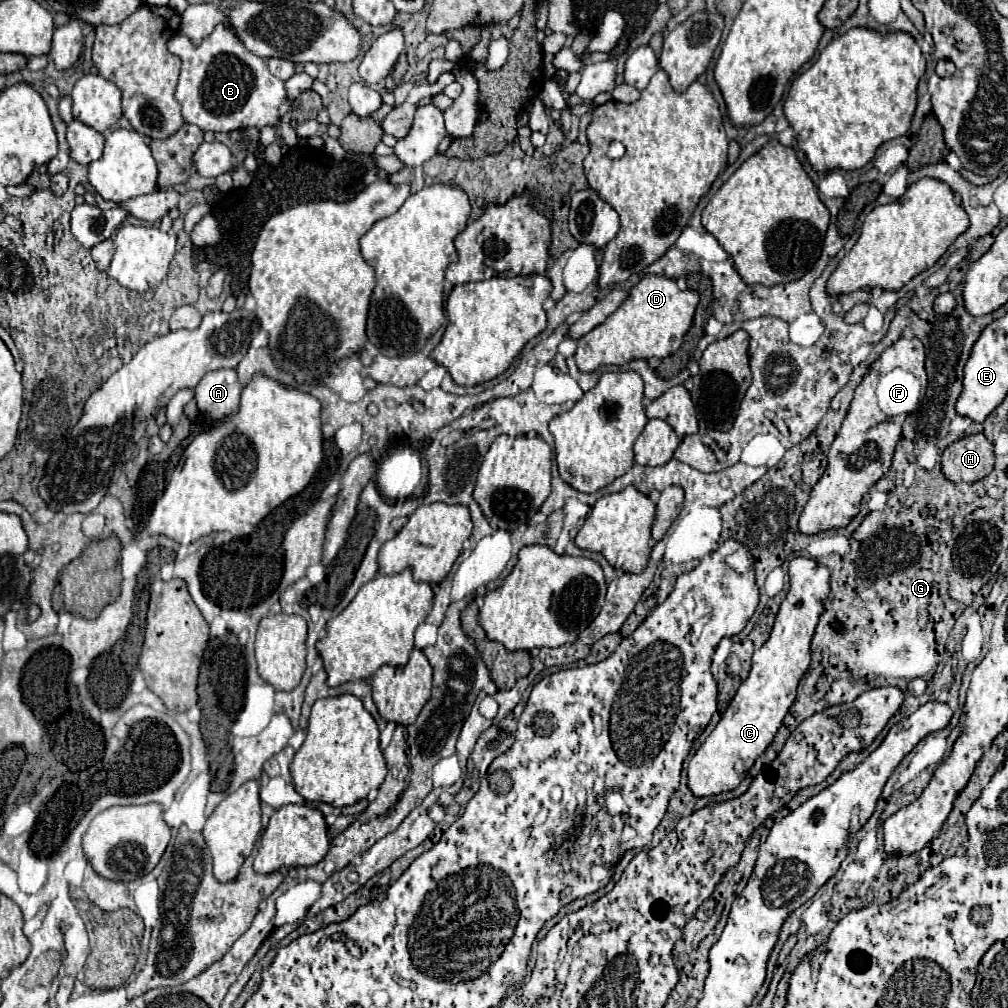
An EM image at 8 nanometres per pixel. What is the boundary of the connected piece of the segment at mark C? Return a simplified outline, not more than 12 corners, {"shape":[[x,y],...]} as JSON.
{"shape":[[812,558],[722,720],[688,764],[698,798],[728,792],[772,744],[830,594]]}

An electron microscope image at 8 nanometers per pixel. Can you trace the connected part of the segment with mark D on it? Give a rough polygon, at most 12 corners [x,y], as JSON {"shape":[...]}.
{"shape":[[646,274],[578,340],[580,372],[668,358],[698,294]]}

